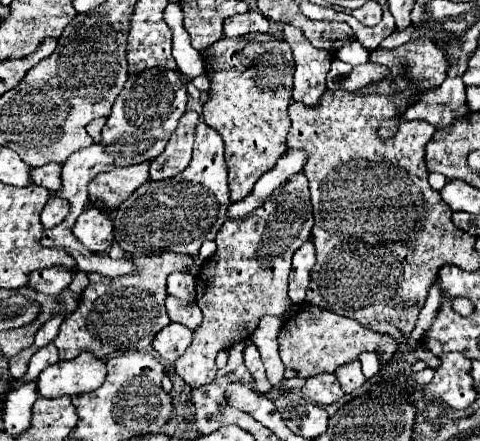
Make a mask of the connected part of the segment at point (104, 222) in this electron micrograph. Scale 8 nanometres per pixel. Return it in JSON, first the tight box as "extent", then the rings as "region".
{"extent":[73,208,113,254],"region":[[[85,208],[73,226],[73,234],[93,254],[99,254],[113,244],[113,222],[107,212]]]}

